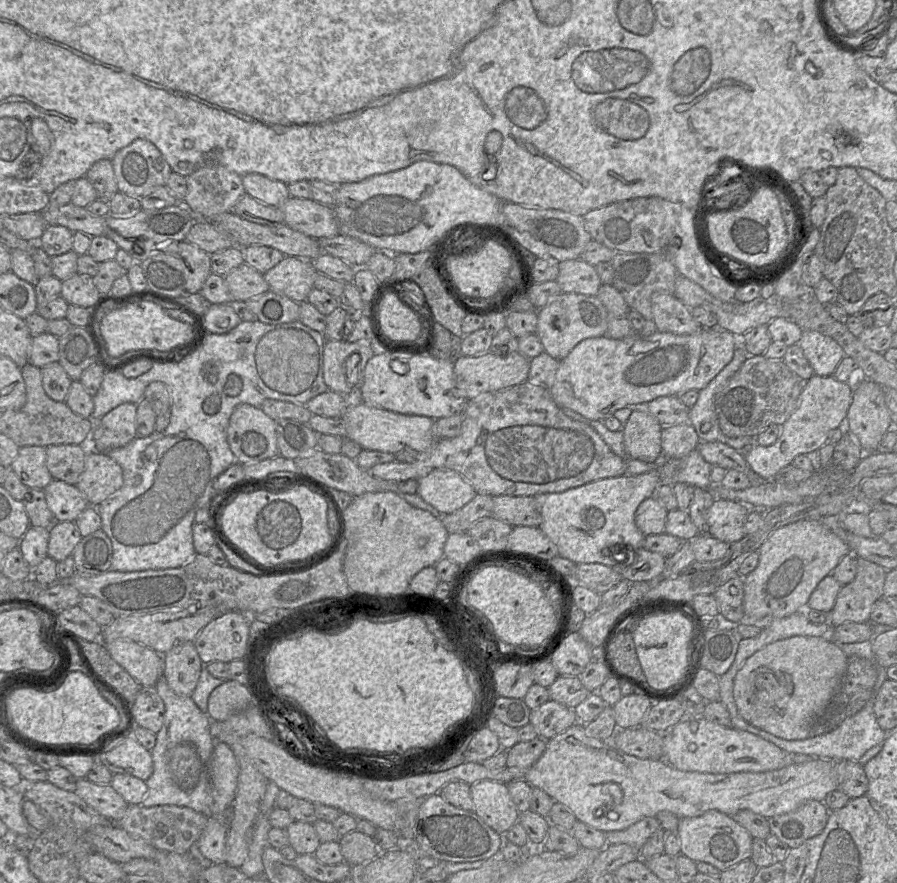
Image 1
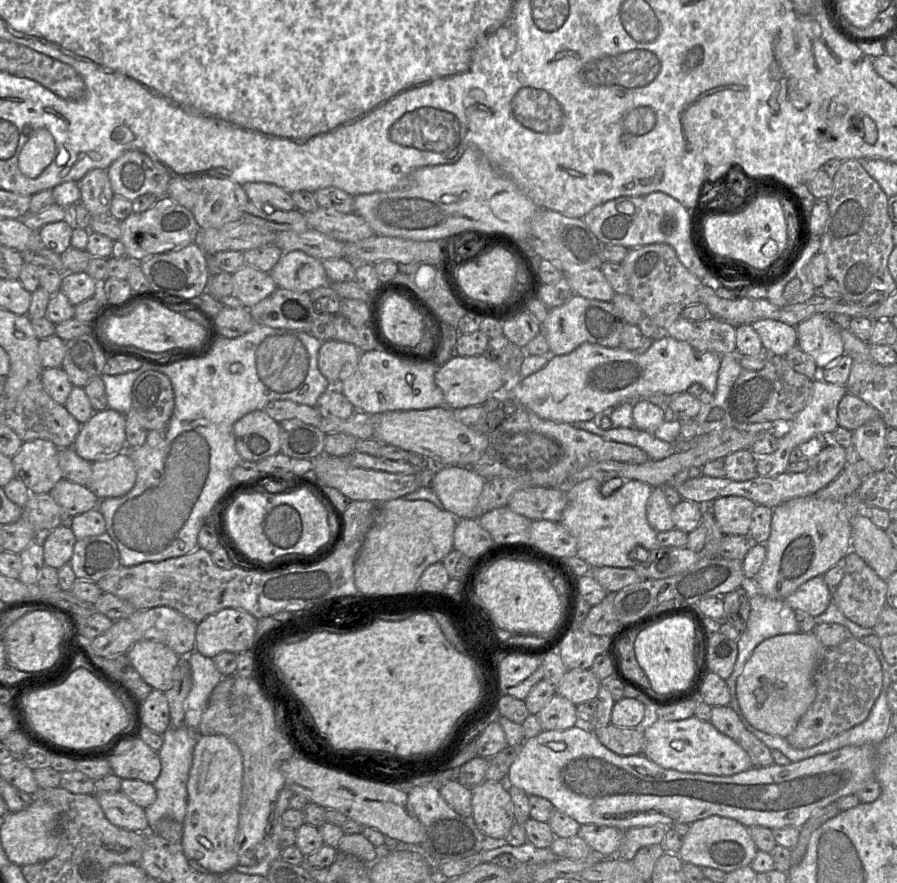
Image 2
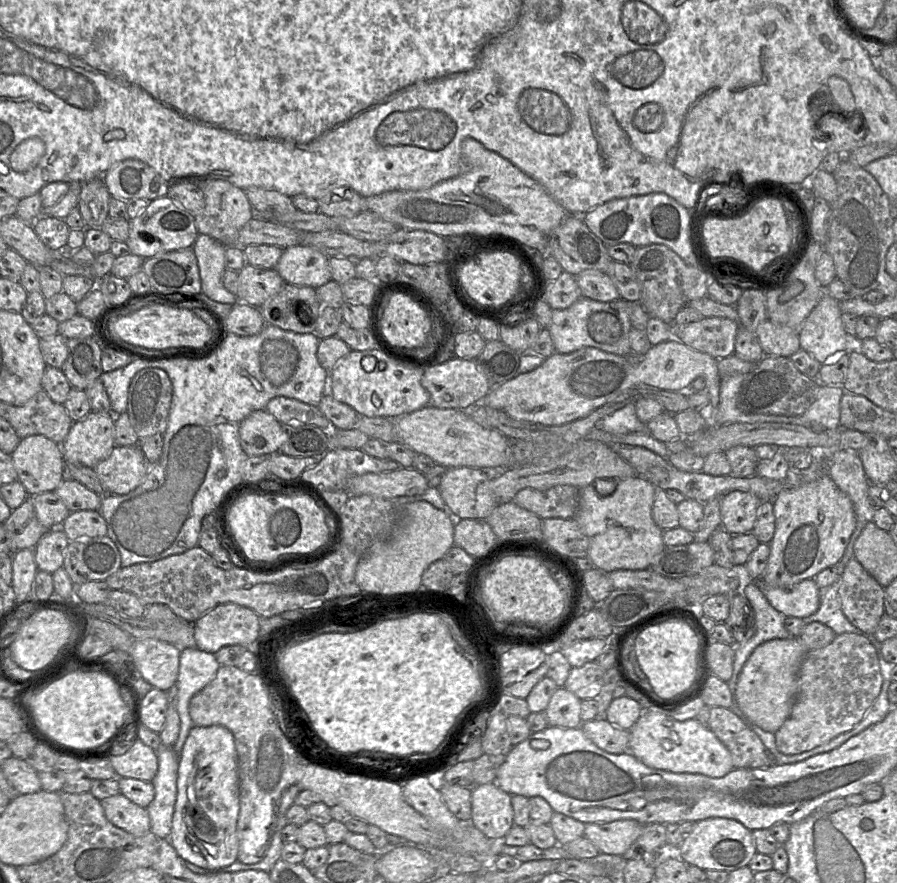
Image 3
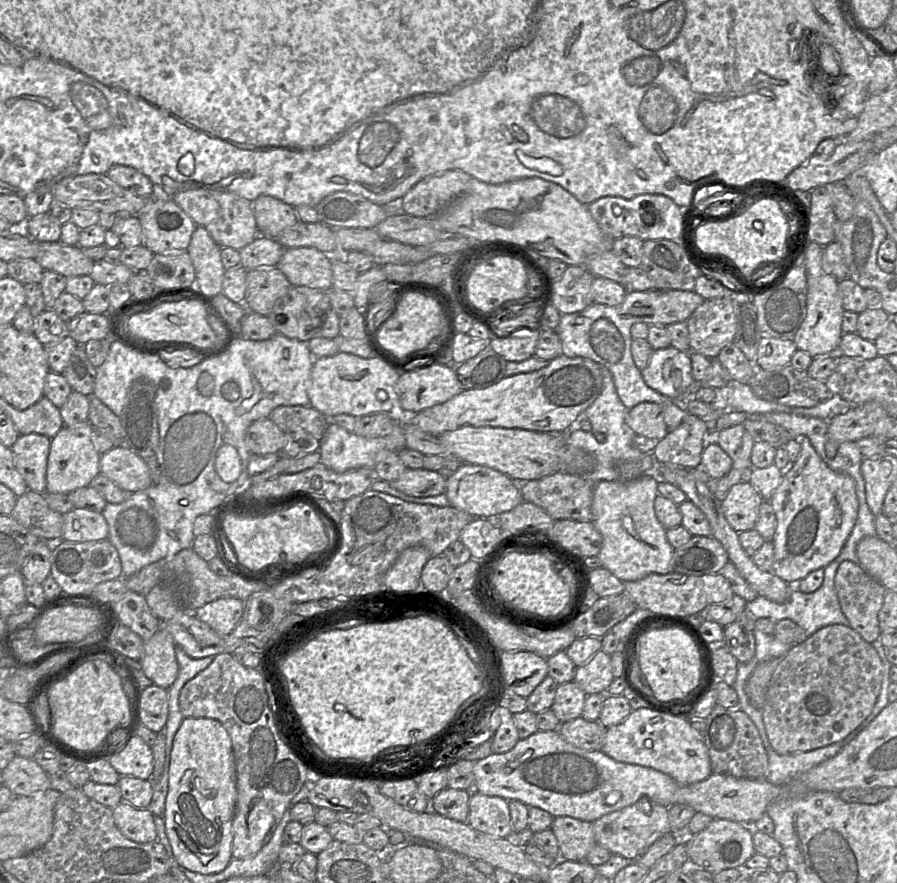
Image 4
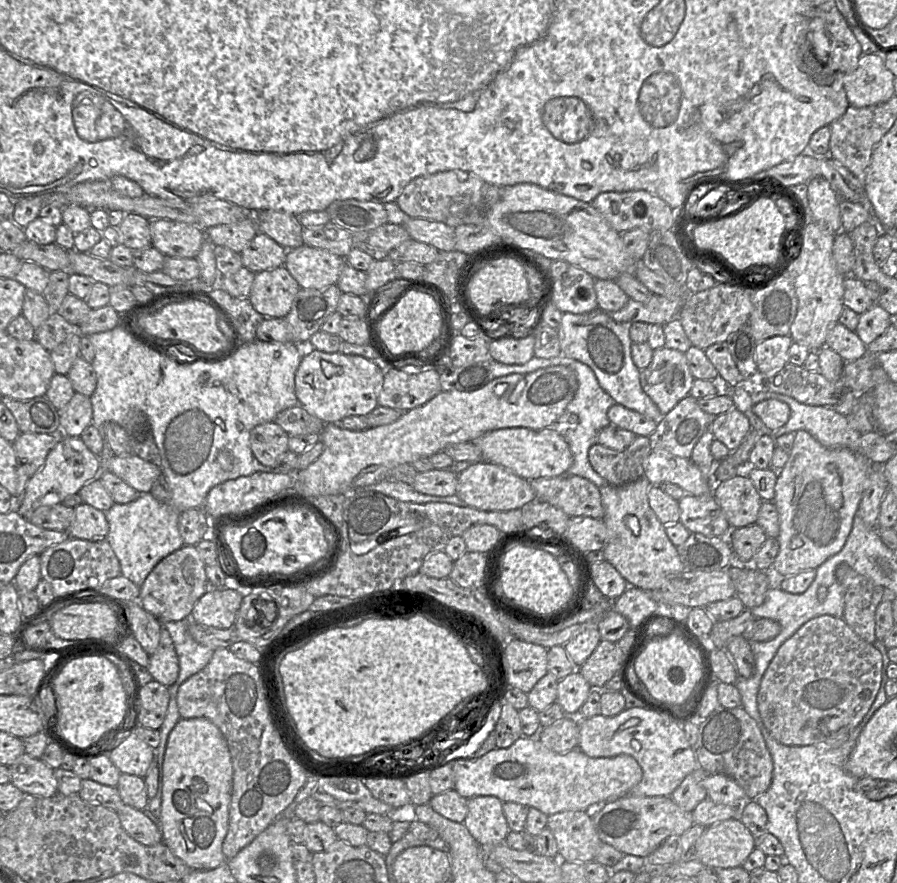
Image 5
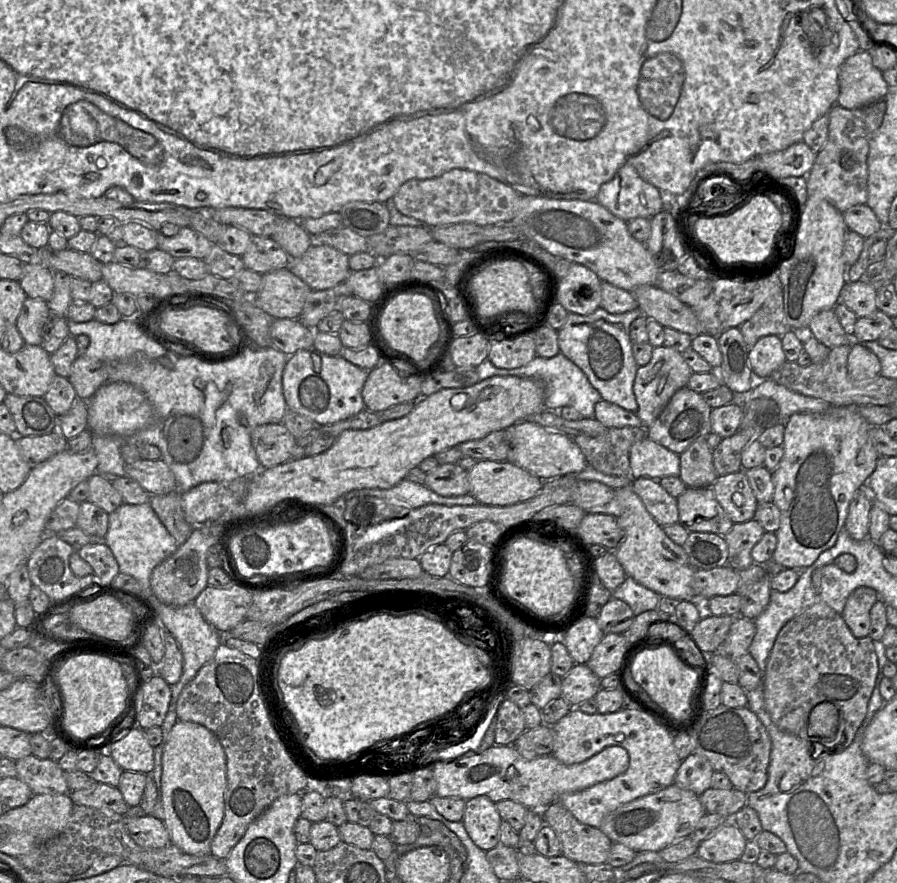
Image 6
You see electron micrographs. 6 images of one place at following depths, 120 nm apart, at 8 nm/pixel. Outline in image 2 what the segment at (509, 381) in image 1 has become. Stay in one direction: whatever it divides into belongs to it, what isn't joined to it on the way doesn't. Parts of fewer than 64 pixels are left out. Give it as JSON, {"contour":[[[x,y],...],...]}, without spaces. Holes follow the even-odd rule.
{"contour":[[[456,355],[448,362],[437,367],[435,382],[442,390],[445,406],[460,409],[473,405],[481,405],[496,396],[506,387],[506,372],[495,361],[485,355],[459,356]]]}

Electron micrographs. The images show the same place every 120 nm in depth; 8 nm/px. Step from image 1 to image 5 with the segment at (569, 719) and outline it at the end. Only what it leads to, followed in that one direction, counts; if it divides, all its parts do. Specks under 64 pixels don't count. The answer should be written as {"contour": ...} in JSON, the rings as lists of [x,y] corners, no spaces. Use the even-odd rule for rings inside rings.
{"contour":[[[578,669],[559,680],[556,702],[561,705],[566,715],[579,716],[579,711],[591,690],[594,689],[581,675]]]}

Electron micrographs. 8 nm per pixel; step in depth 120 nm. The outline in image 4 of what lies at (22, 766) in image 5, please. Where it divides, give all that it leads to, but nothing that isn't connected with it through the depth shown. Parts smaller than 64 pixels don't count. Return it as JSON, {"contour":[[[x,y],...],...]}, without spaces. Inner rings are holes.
{"contour":[[[16,755],[2,770],[3,785],[15,796],[28,796],[50,789],[49,774],[33,759]]]}

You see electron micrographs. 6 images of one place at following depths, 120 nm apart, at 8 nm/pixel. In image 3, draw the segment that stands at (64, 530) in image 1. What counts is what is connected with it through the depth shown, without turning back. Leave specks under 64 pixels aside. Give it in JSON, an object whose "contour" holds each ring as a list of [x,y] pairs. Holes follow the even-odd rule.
{"contour":[[[61,526],[44,535],[34,548],[38,570],[54,574],[59,568],[62,568],[64,551],[69,542]]]}

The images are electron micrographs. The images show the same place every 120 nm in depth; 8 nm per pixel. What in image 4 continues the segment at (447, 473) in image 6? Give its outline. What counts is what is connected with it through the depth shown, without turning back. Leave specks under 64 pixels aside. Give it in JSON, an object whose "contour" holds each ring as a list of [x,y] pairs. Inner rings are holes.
{"contour":[[[406,469],[396,480],[389,482],[390,485],[414,497],[437,496],[446,491],[446,482],[438,472],[426,469]]]}

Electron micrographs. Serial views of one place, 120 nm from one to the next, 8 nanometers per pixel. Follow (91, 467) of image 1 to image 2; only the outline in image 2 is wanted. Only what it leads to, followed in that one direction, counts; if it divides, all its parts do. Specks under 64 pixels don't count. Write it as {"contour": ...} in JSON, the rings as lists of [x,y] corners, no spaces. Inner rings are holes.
{"contour":[[[128,452],[92,463],[88,487],[99,500],[125,496],[135,485],[136,467]]]}

